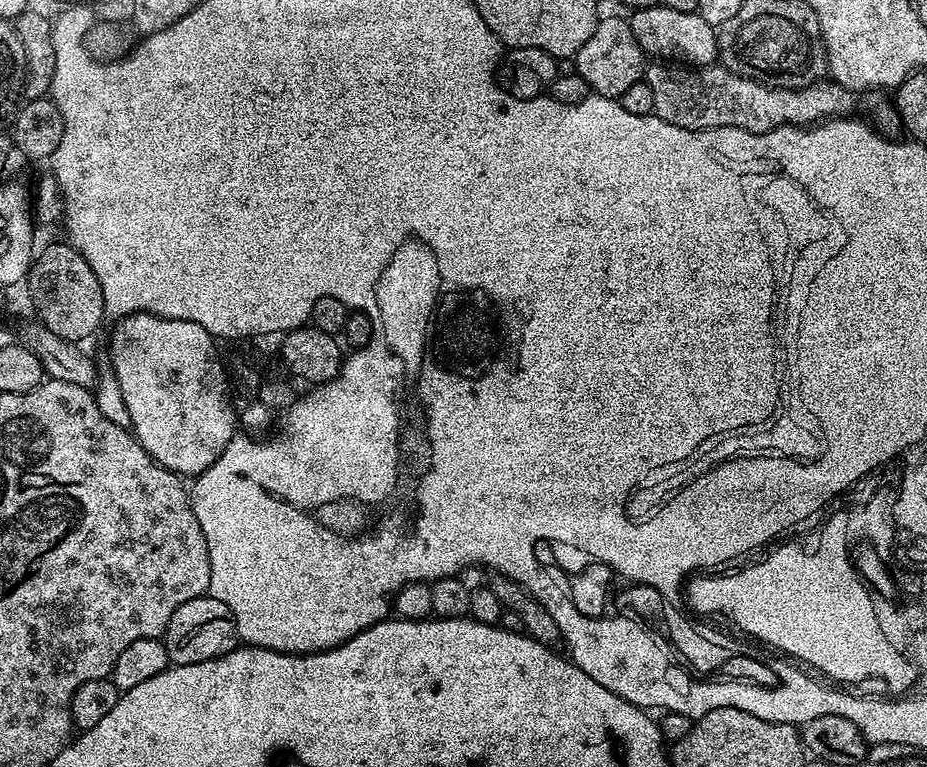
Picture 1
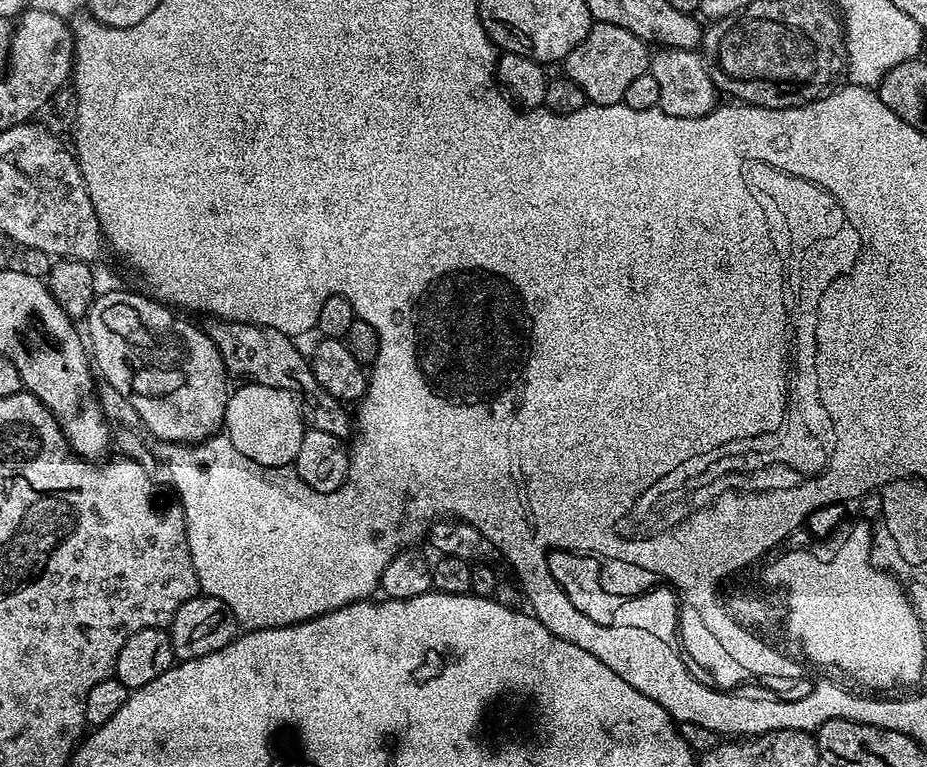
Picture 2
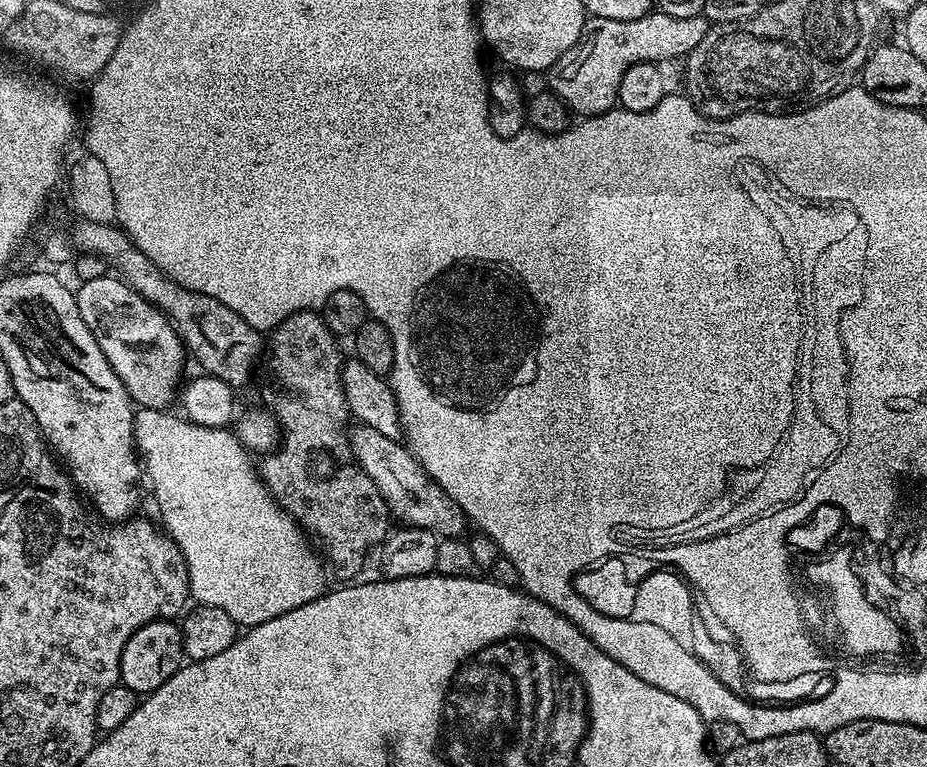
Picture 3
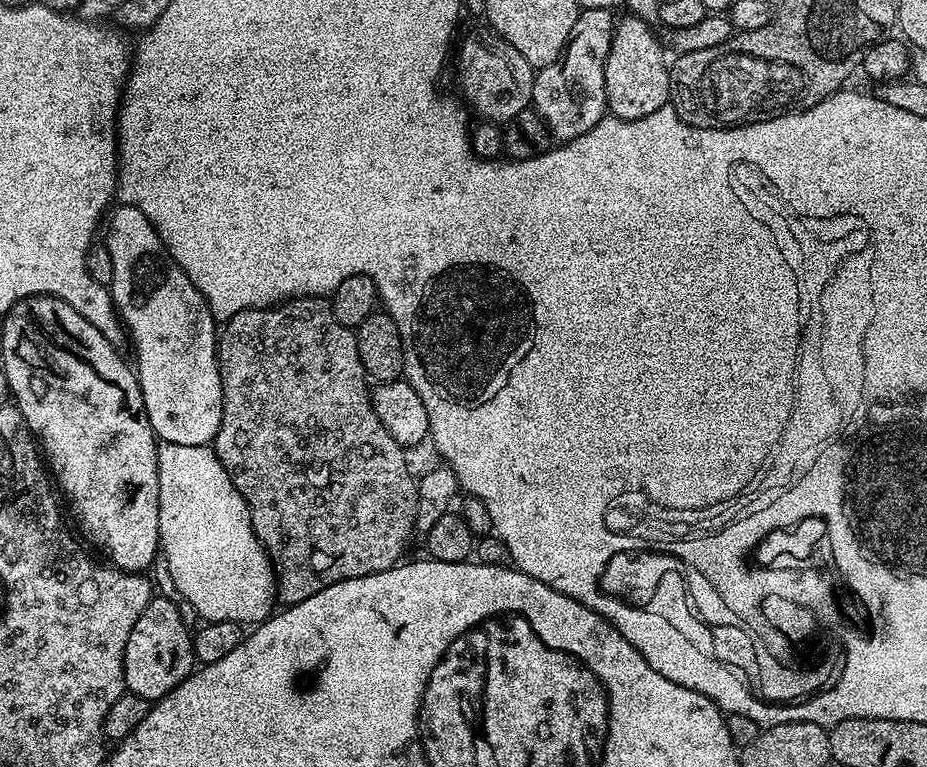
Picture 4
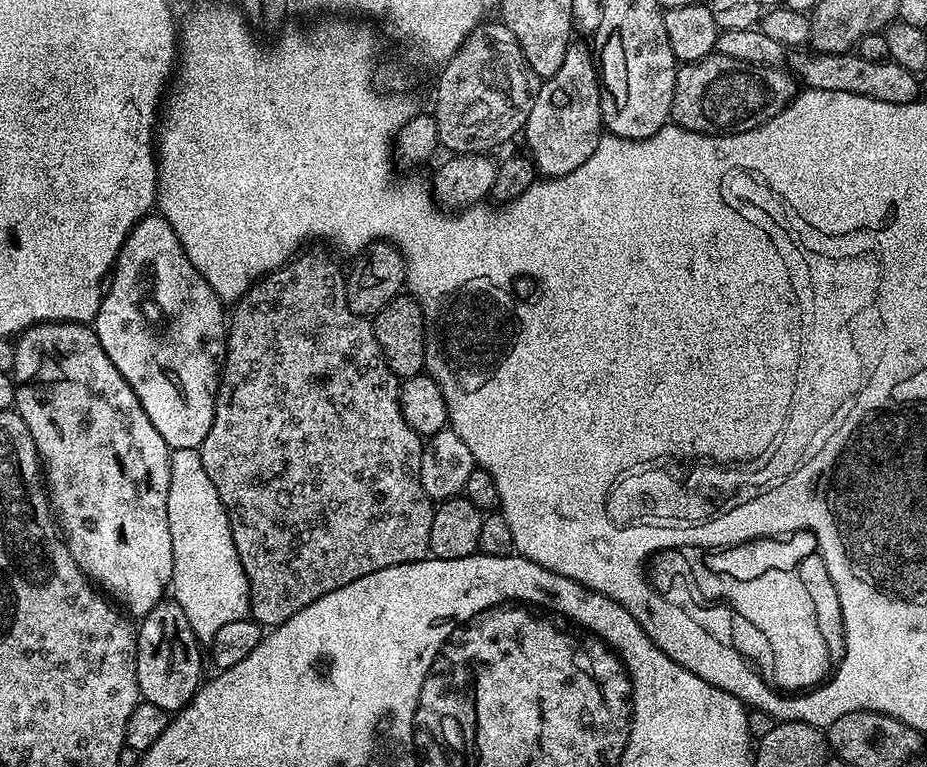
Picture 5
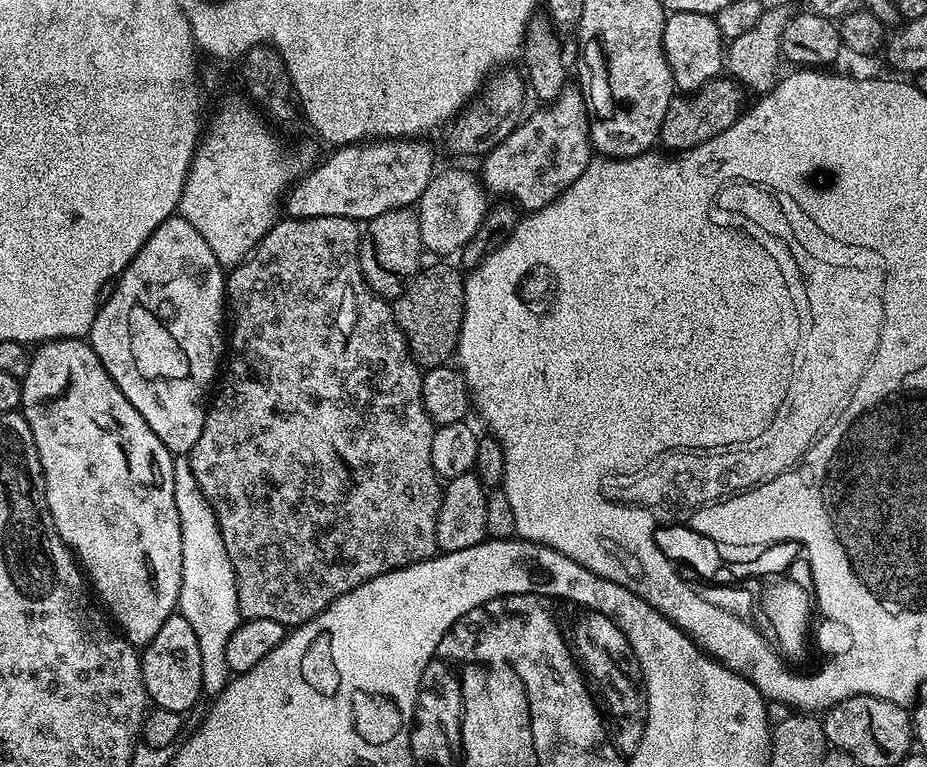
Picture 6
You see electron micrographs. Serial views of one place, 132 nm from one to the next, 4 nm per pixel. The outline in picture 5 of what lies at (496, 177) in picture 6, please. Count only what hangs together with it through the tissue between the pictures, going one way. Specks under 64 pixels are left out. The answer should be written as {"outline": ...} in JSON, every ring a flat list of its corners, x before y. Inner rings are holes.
{"outline":[[579,42,569,44,562,66,539,85,522,131,522,139,528,143,527,155,541,177,570,174,594,154,602,135,601,95,598,60,593,49,591,52]]}

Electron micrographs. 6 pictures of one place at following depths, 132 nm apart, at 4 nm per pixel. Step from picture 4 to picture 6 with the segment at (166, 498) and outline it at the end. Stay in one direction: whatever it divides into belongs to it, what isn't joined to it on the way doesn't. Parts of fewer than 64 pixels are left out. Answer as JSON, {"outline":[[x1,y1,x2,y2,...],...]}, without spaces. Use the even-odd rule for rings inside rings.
{"outline":[[173,459,174,502,178,506,178,518,182,530,182,582,180,583,179,615,190,622,194,638,198,638,198,650,202,654,202,682,204,692,215,698,228,687,230,673,226,664,226,644,242,622,238,610,236,575,234,566,226,554,216,515,202,494,187,459]]}

